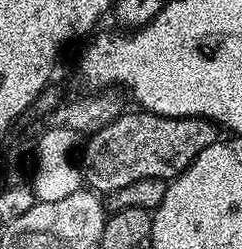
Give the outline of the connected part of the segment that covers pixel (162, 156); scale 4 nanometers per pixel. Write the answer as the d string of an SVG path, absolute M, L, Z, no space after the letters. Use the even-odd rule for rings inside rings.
M145 112L137 113L121 113L107 127L100 128L95 134L89 135L81 147L81 176L85 185L99 195L113 196L117 190L126 190L129 186L135 186L137 182L149 178L173 180L194 163L196 156L200 156L204 148L208 148L216 140L215 123L208 122L204 118L165 118Z

